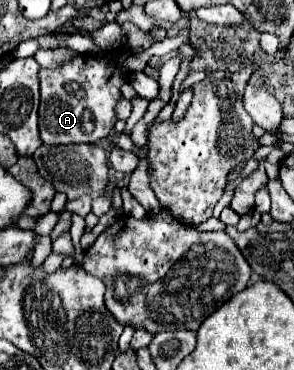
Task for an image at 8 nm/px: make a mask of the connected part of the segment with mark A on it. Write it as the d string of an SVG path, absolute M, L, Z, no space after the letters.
M100 52L96 56L80 54L58 70L40 70L40 138L46 146L96 144L114 130L118 120L116 106L122 100L120 86L128 82L126 76L130 76L132 70L118 52L112 52L112 56Z

